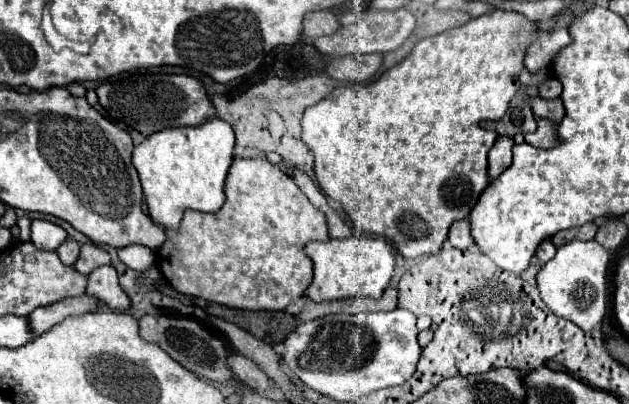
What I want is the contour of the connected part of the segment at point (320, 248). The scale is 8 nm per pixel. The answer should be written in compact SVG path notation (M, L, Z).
M347 237L347 239L329 239L325 243L311 241L303 247L307 257L313 261L313 281L305 291L305 297L321 303L347 297L379 297L387 289L393 267L395 251L381 237Z

